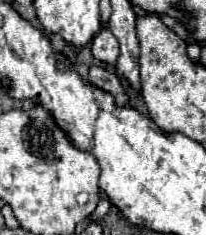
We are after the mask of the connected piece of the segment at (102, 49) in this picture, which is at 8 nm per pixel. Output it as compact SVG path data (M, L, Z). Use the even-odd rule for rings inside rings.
M103 28L103 30L93 38L91 52L93 52L93 58L101 60L103 64L115 66L115 62L117 62L117 58L119 58L119 42L117 42L117 38L113 38L111 30Z

